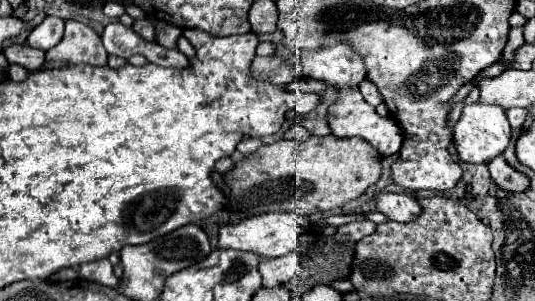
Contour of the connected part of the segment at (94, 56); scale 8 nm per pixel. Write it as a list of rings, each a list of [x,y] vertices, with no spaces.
[[[67,19],[65,21],[65,35],[55,45],[55,49],[47,51],[47,61],[67,61],[75,63],[89,63],[89,65],[105,65],[107,51],[101,43],[101,37],[87,25]]]

